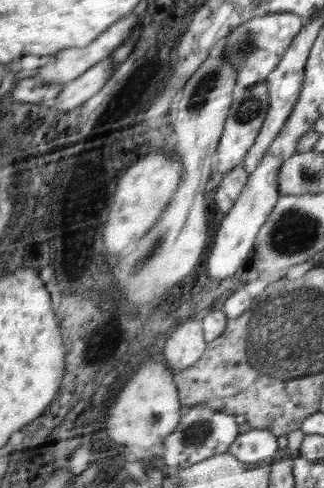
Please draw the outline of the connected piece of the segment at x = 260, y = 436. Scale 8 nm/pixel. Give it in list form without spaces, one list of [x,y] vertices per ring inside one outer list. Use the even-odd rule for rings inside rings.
[[[253,429],[242,433],[228,450],[239,461],[259,464],[273,457],[277,450],[277,436],[266,429]]]

